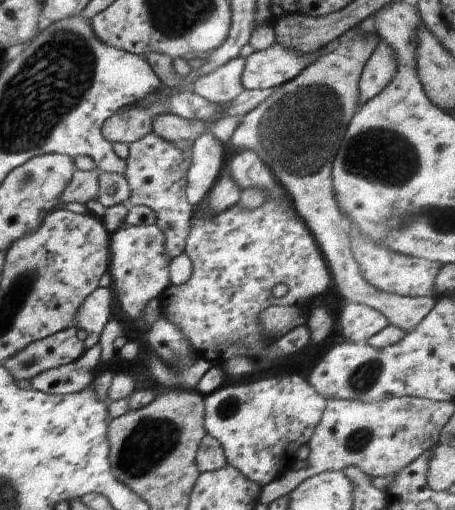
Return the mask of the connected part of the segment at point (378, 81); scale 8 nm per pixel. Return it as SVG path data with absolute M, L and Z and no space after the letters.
M379 38L378 48L366 61L359 78L358 106L372 100L384 86L388 86L388 80L392 80L394 74L396 74L396 56L392 54L392 48Z

